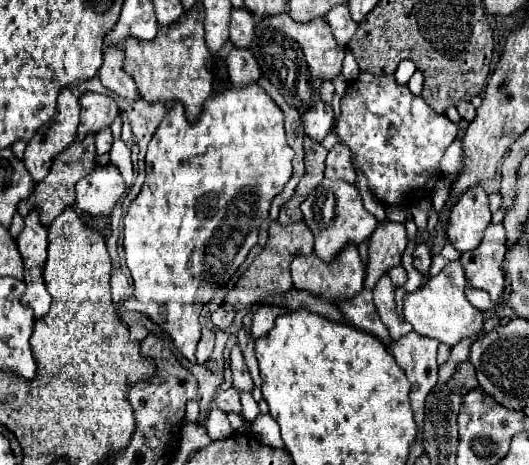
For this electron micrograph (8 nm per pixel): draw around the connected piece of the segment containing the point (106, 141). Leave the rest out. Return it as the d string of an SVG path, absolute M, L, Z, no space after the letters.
M105 128L103 132L99 132L99 136L95 136L95 146L97 146L97 156L107 154L111 150L113 144L113 134L109 128Z

